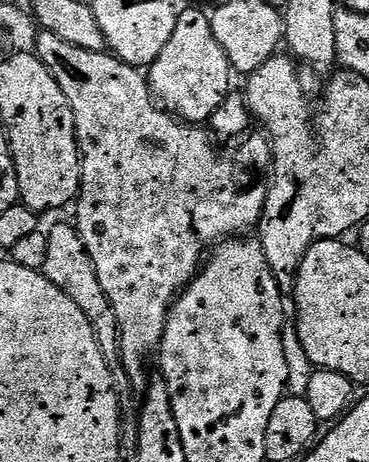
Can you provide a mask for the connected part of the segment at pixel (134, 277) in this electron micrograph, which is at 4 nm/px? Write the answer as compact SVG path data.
M50 32L38 33L35 55L47 66L55 82L59 82L59 90L63 90L67 98L75 122L77 149L81 155L81 190L75 201L75 227L113 311L119 368L141 390L147 384L145 367L161 347L165 318L173 301L201 271L211 246L222 240L244 237L260 225L267 191L261 172L270 171L271 144L264 135L250 135L236 145L234 152L220 156L204 127L178 120L153 99L142 69L132 68L108 51L83 50L55 38Z

